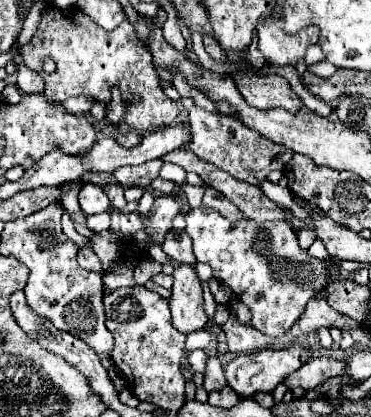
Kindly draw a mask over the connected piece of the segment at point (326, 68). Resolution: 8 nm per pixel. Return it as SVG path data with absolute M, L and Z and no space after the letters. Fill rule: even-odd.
M322 60L322 62L318 62L318 64L308 66L308 70L310 70L312 74L316 74L316 76L324 76L324 78L326 78L326 76L332 76L332 74L336 72L336 66L326 60Z

